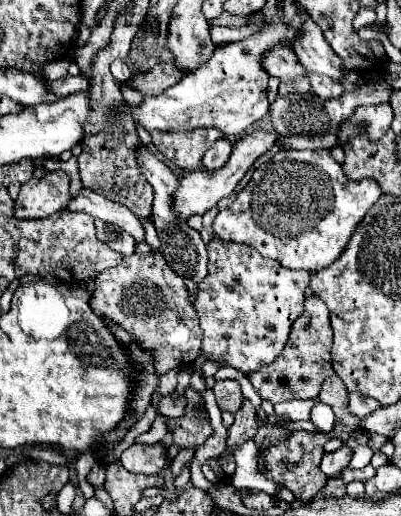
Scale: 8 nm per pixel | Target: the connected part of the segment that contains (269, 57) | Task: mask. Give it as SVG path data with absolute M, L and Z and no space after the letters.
M275 47L271 53L267 53L263 67L267 69L269 75L277 77L281 83L289 83L295 77L307 77L307 69L299 65L295 51L287 47Z

